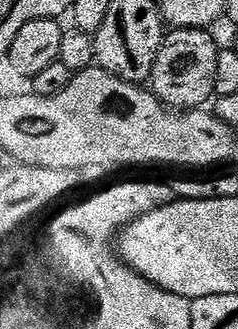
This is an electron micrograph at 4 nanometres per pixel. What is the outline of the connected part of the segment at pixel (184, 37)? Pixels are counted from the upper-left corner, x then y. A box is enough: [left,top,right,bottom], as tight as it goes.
[151,28,219,110]

